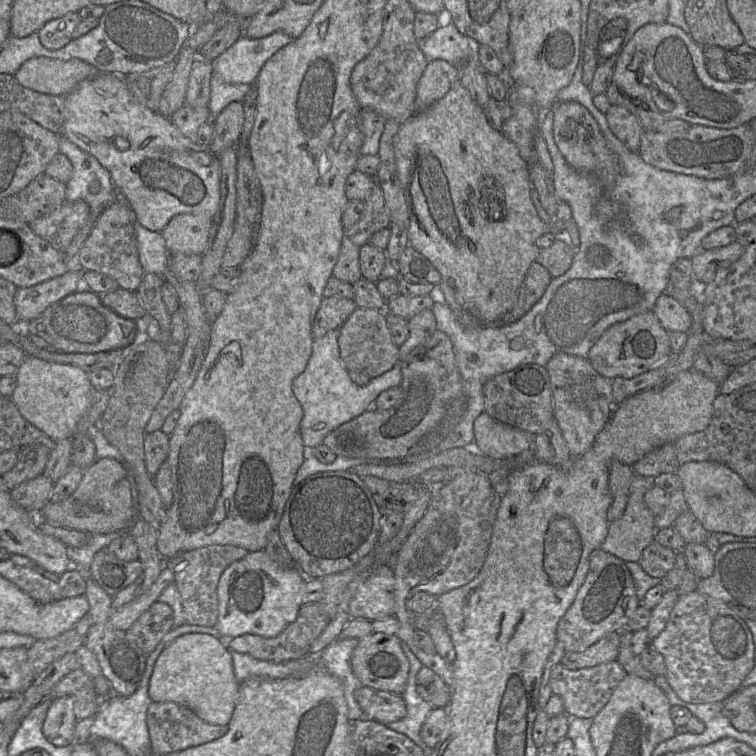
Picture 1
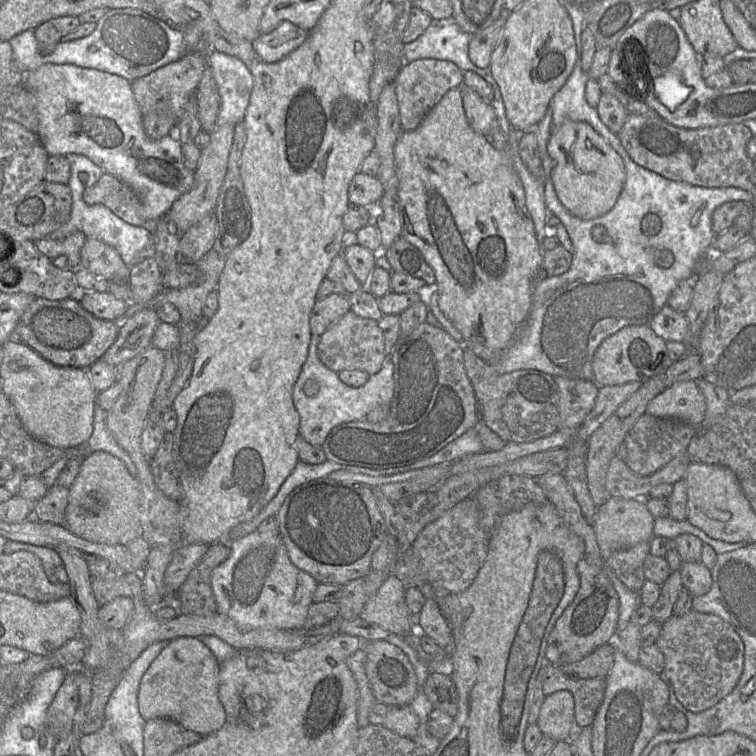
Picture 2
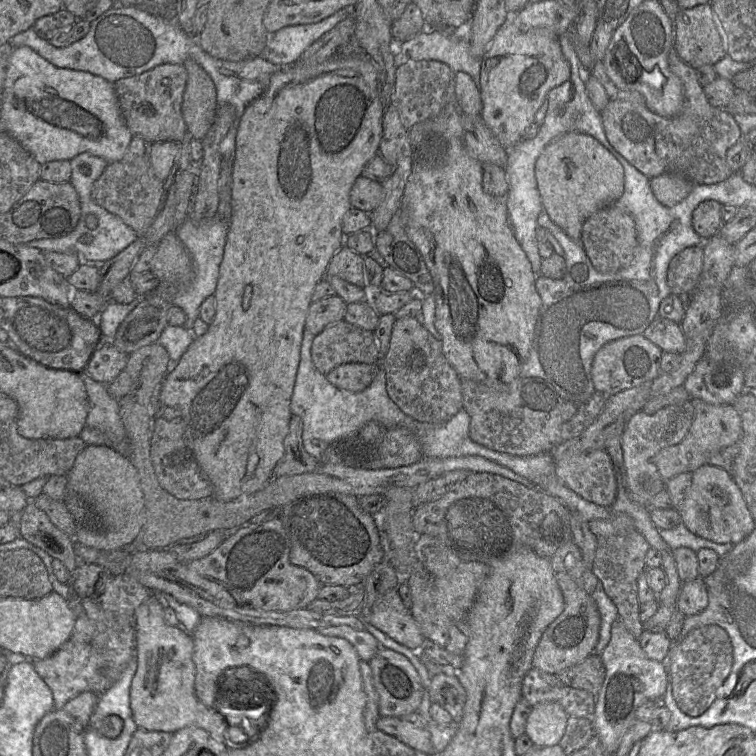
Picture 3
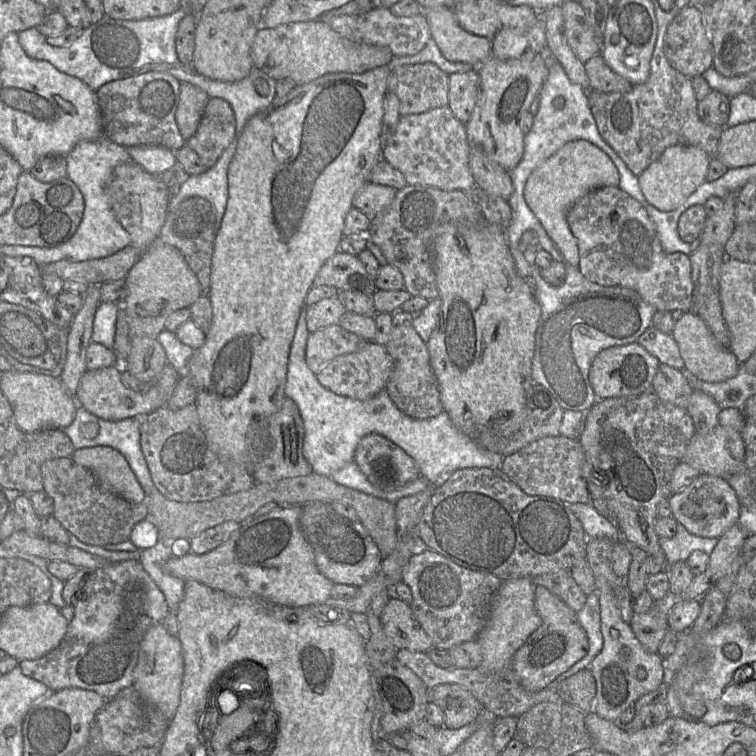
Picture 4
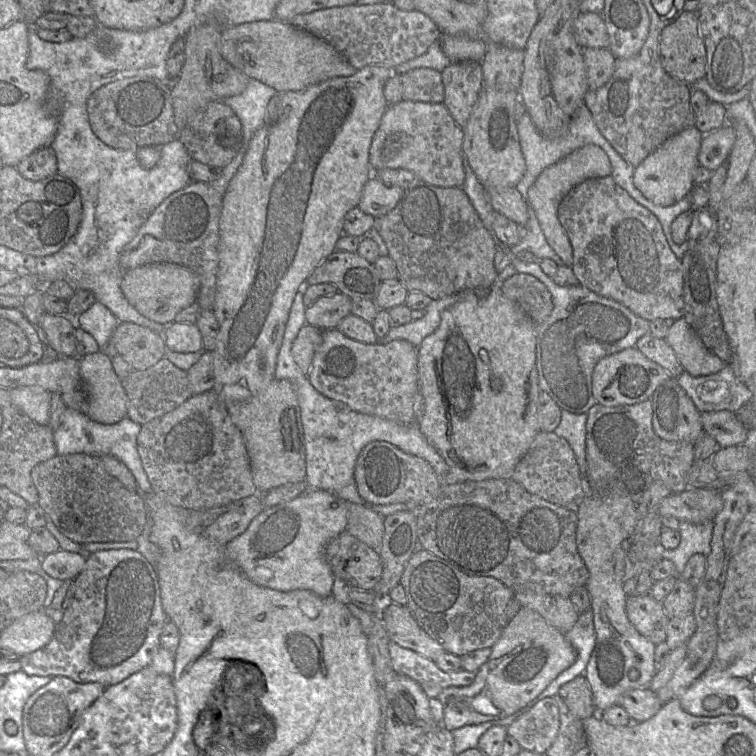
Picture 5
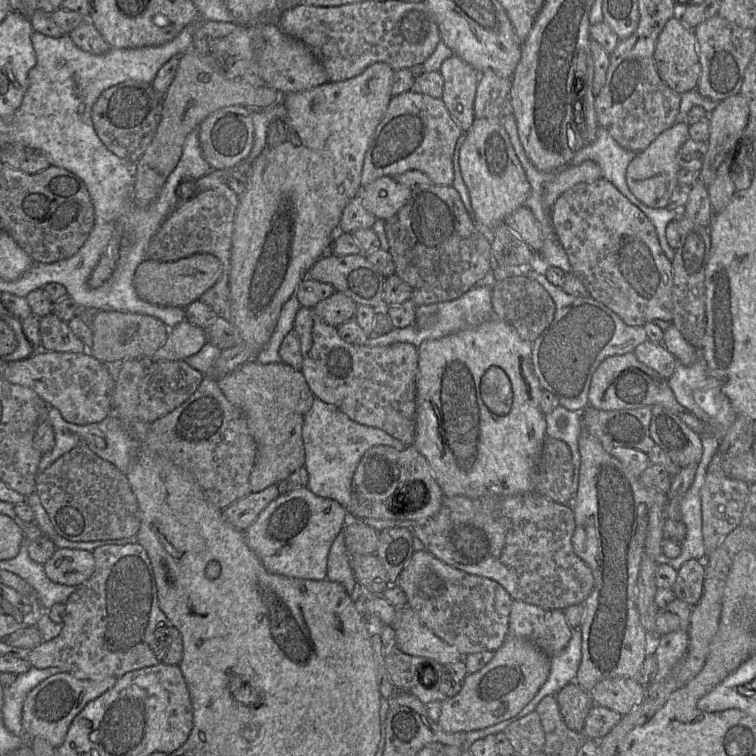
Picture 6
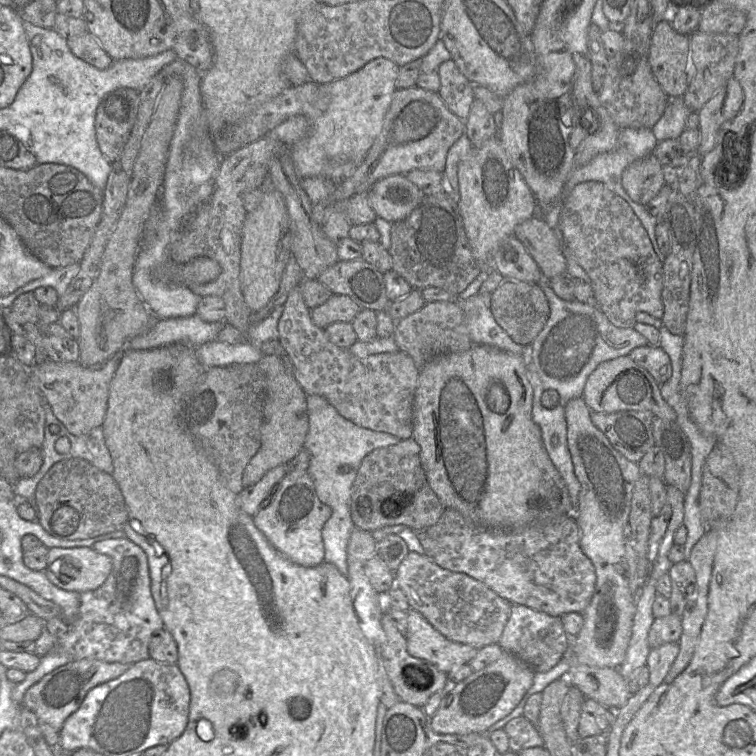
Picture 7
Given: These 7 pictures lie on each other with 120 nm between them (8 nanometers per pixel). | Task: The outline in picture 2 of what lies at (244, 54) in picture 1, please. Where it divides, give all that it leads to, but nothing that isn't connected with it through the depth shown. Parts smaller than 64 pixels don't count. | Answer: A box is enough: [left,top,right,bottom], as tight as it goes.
[251,22,308,63]

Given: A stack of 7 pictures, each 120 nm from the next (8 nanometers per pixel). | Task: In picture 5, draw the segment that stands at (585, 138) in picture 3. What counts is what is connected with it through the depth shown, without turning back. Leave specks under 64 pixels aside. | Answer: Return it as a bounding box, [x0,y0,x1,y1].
[528,144,611,267]

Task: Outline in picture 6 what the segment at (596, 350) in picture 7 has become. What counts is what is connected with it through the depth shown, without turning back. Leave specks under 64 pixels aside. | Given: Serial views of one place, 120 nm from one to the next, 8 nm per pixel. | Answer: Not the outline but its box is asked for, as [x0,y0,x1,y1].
[526,269,648,412]

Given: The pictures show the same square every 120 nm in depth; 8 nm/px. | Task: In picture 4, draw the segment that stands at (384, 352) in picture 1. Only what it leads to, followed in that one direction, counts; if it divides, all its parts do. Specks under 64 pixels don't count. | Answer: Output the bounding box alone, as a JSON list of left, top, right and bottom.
[306,324,366,374]

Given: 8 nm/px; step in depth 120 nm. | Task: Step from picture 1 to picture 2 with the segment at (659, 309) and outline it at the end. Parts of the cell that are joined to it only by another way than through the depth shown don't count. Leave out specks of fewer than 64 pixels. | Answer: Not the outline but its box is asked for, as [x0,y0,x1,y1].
[649,303,689,343]

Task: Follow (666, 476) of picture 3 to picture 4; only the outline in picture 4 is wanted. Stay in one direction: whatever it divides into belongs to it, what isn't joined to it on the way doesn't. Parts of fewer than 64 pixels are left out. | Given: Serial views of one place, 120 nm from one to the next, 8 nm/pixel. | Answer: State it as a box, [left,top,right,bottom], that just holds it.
[681,426,744,478]

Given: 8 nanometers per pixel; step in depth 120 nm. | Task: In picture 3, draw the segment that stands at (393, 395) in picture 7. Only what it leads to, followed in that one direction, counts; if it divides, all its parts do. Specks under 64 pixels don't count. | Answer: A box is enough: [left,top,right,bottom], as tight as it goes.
[326,363,380,392]

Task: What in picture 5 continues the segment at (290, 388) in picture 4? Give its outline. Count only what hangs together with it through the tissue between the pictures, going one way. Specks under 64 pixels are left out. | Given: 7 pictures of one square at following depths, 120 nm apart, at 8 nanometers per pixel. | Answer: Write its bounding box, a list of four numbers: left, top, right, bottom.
[275,291,448,493]

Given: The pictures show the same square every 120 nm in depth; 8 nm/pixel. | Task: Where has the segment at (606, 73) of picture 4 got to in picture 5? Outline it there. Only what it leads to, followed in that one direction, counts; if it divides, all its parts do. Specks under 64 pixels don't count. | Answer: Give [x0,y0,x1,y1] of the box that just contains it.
[584,48,616,90]

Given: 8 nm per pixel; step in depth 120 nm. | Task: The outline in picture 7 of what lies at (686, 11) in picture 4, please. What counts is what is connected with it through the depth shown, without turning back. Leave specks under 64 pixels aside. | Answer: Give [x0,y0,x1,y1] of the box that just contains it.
[648,21,692,99]

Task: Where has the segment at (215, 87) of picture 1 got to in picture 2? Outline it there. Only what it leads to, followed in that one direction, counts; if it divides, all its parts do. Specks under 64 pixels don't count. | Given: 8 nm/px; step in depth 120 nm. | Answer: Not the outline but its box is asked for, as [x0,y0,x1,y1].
[210,51,254,126]

